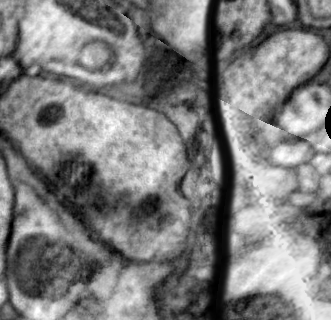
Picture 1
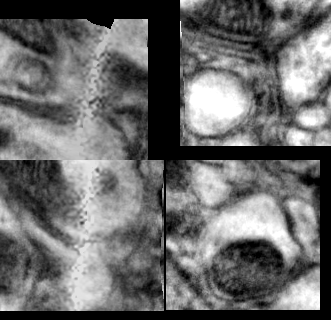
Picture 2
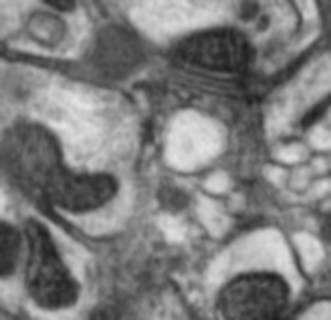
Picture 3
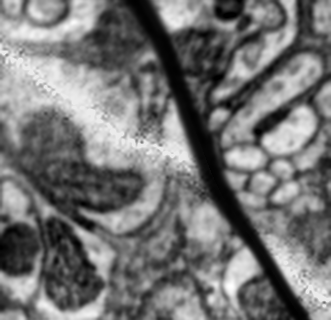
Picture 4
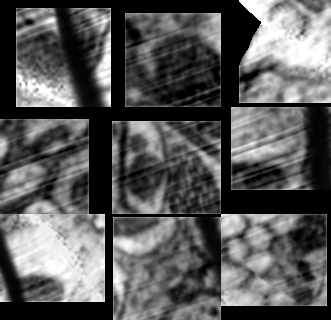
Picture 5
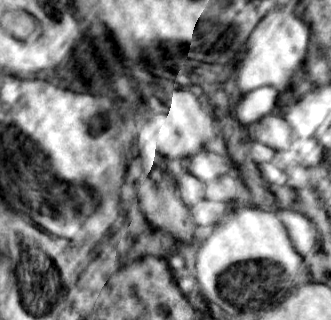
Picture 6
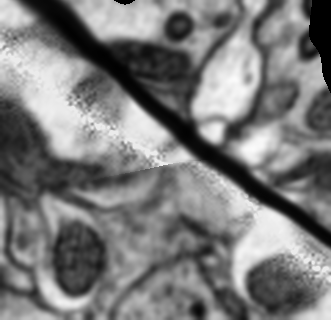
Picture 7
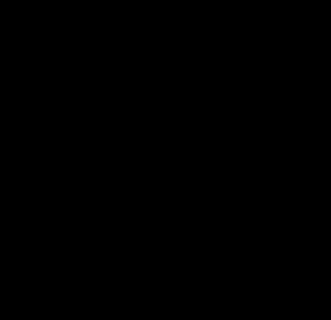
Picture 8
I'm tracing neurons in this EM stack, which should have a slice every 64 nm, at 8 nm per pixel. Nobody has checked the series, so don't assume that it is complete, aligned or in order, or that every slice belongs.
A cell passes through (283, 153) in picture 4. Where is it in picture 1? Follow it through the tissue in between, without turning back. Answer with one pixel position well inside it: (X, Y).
(307, 110)

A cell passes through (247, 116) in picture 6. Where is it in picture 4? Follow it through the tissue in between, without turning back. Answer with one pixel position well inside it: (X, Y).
(216, 120)

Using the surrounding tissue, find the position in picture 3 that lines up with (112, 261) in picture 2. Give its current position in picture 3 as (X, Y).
(114, 265)

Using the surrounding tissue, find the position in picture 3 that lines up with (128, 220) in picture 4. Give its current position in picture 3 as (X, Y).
(100, 222)

